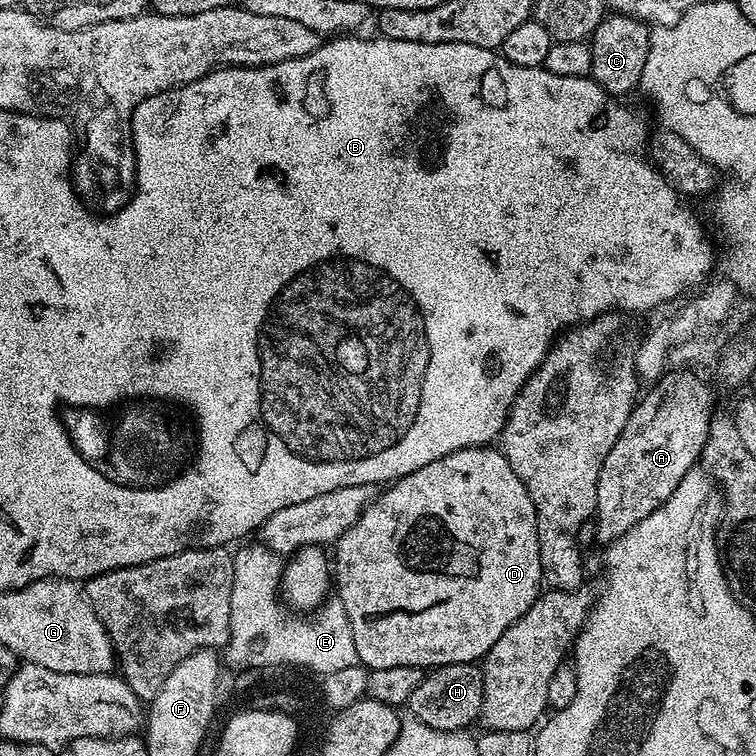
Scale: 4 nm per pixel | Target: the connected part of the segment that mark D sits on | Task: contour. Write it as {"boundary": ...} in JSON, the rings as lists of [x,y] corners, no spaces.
{"boundary":[[[496,446],[463,448],[450,452],[406,474],[400,480],[391,481],[375,500],[364,507],[358,522],[354,522],[350,530],[338,537],[334,551],[334,592],[350,618],[350,630],[354,634],[354,650],[358,650],[358,661],[369,670],[386,666],[414,666],[431,670],[441,664],[476,664],[483,661],[494,642],[498,642],[498,638],[502,638],[502,634],[506,634],[506,630],[514,626],[514,622],[522,618],[526,610],[530,610],[542,591],[540,580],[542,584],[545,579],[534,502],[518,474],[510,470],[510,462],[506,462],[504,453]]]}

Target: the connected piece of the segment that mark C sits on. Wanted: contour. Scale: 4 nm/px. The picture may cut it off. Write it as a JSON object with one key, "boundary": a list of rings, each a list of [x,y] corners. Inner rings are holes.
{"boundary":[[[605,15],[590,37],[591,80],[612,98],[624,98],[627,92],[637,91],[640,88],[642,70],[646,67],[646,54],[650,54],[651,37],[649,25],[633,16]]]}

